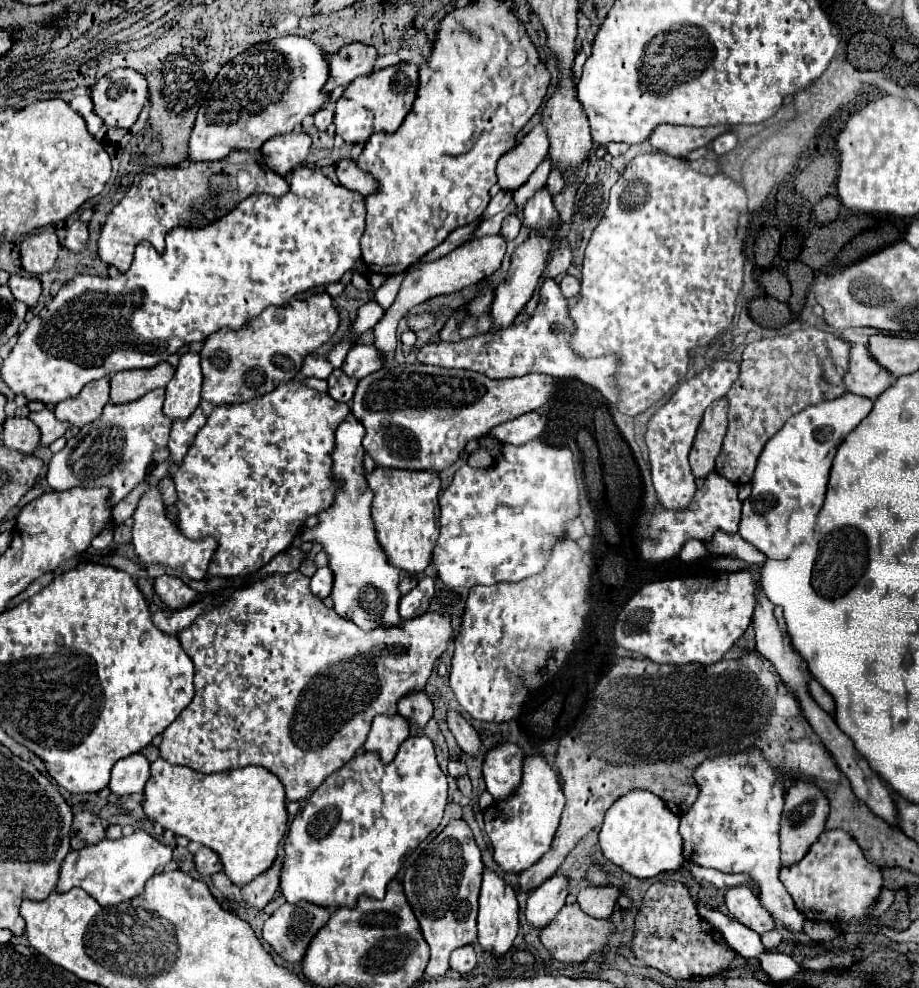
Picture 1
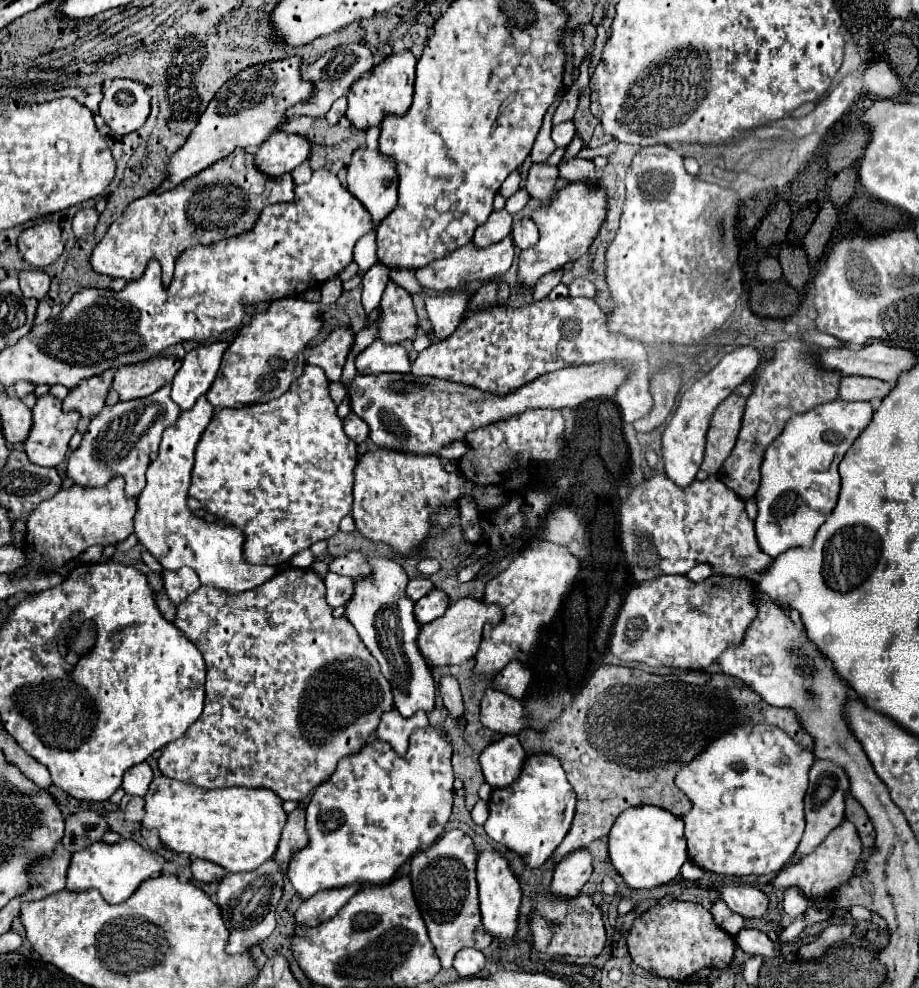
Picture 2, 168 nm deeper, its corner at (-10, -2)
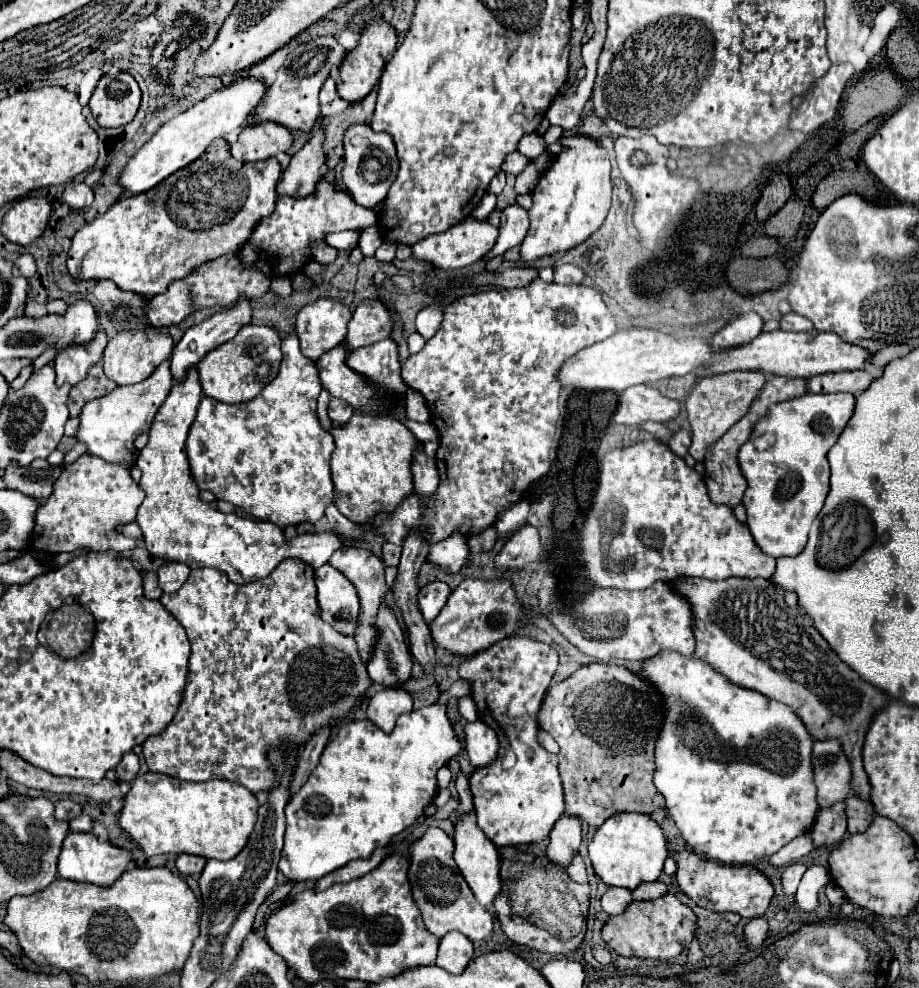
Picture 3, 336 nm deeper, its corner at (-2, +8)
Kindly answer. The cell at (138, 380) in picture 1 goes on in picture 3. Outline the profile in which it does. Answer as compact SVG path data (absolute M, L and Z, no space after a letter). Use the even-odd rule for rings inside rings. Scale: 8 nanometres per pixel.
M130 329L120 331L114 339L108 341L108 347L104 351L104 373L108 379L112 379L116 385L132 385L148 379L152 371L170 357L174 347L174 341L168 333L156 331L156 329Z

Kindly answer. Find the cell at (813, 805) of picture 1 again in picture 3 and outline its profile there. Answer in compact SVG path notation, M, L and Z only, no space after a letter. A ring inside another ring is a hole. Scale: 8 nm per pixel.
M836 739L814 741L812 749L814 785L818 789L818 807L828 809L838 801L844 801L850 793L850 763L844 757Z

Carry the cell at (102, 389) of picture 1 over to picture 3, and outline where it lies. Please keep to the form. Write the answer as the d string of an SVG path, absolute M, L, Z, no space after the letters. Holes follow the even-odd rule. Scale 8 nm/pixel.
M100 331L100 337L92 341L92 345L80 345L76 349L68 349L68 353L60 353L60 357L54 359L56 369L56 385L78 385L82 379L86 379L90 367L102 359L102 353L106 349L106 333Z

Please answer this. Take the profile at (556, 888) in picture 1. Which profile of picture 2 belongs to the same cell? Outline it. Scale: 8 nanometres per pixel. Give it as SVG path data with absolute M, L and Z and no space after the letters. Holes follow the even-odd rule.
M576 849L556 863L550 891L560 897L574 897L580 893L592 873L592 857L588 849Z

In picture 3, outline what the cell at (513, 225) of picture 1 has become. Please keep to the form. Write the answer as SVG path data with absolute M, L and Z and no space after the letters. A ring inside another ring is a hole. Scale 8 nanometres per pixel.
M510 205L502 211L502 221L500 221L500 237L496 247L490 251L490 255L502 255L504 251L520 245L520 241L526 237L530 227L530 219L526 209L518 205Z

